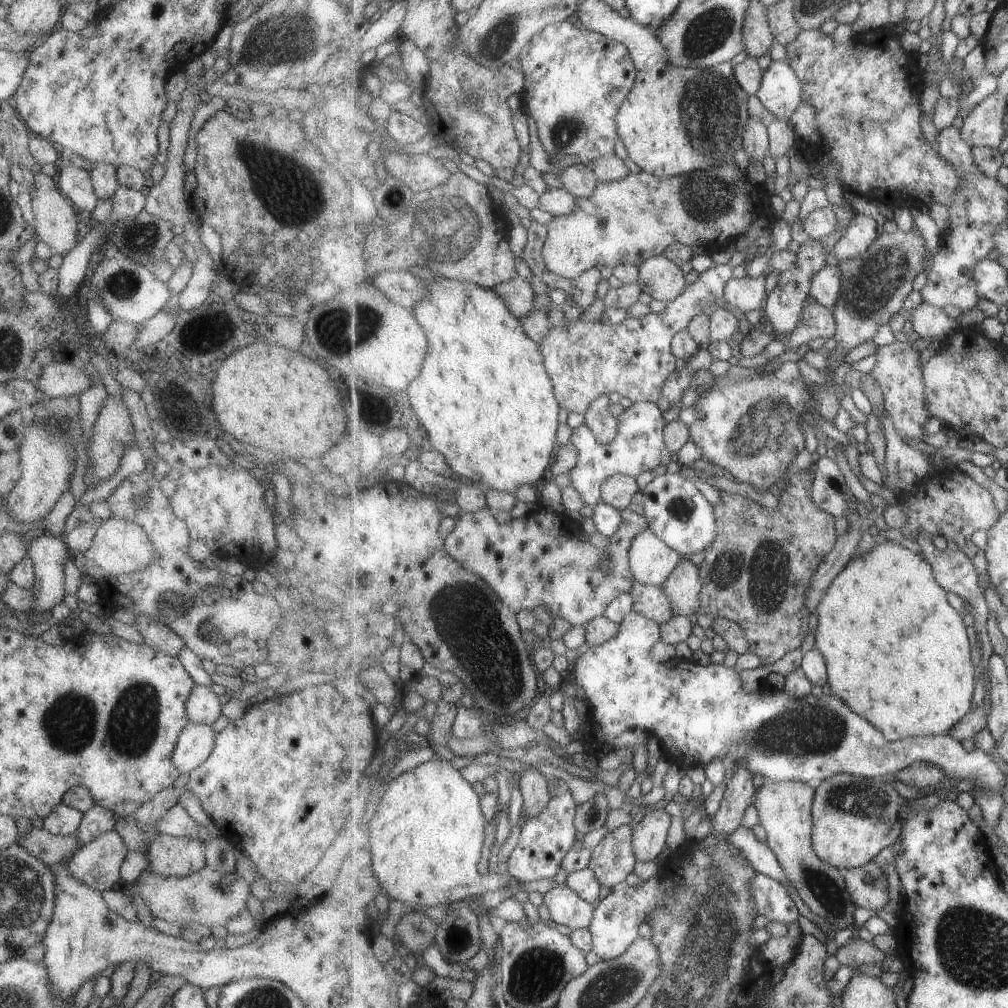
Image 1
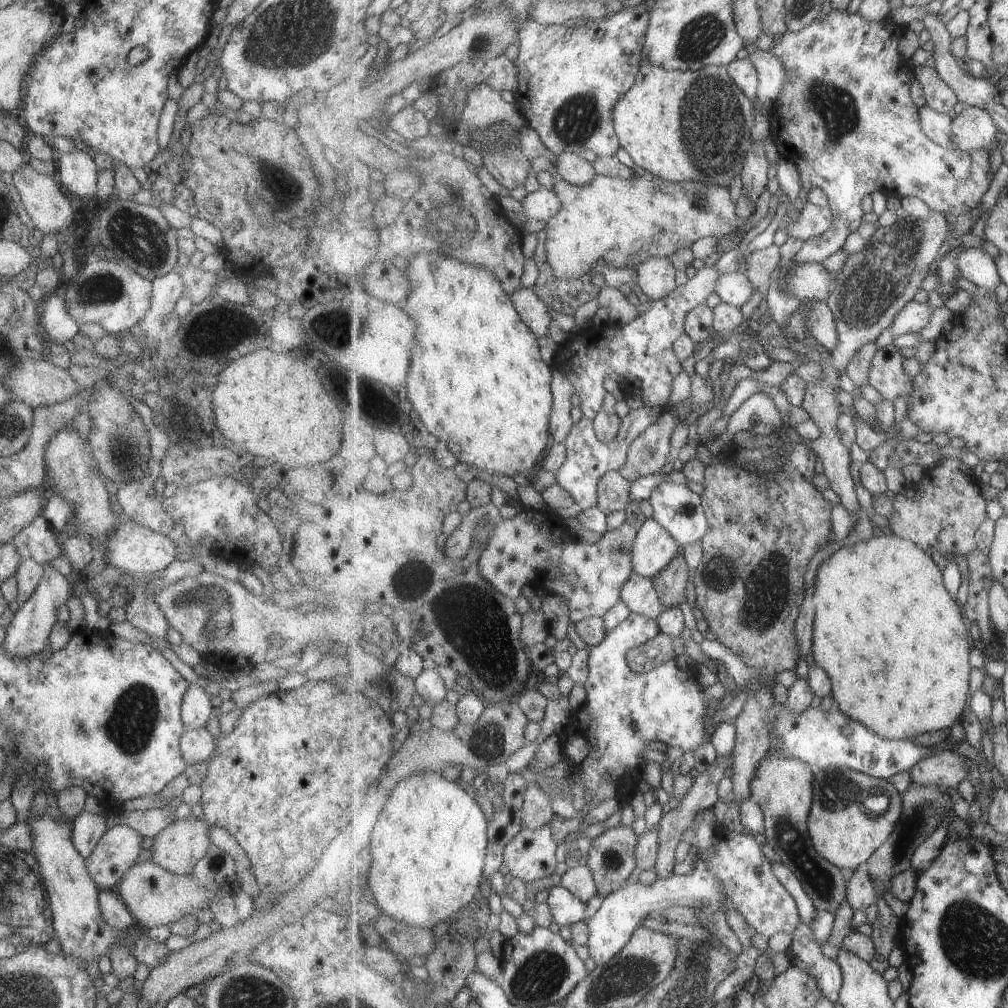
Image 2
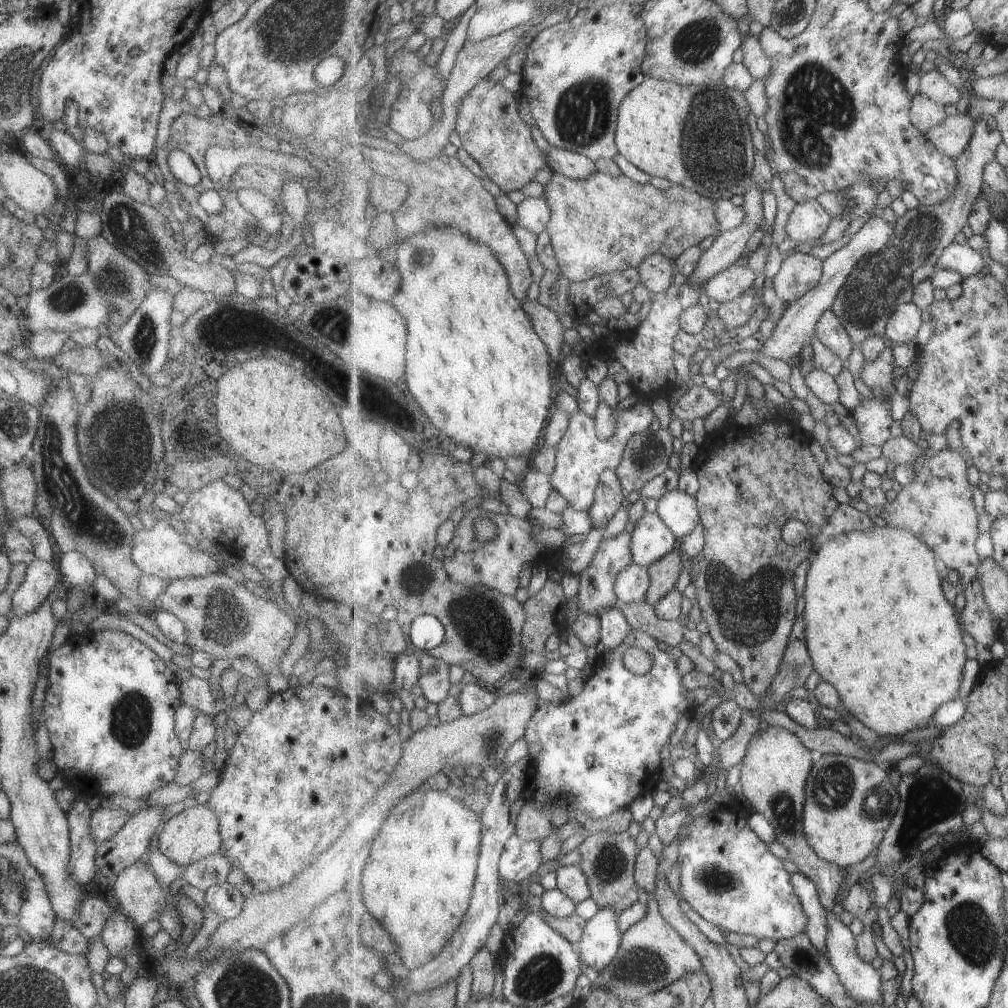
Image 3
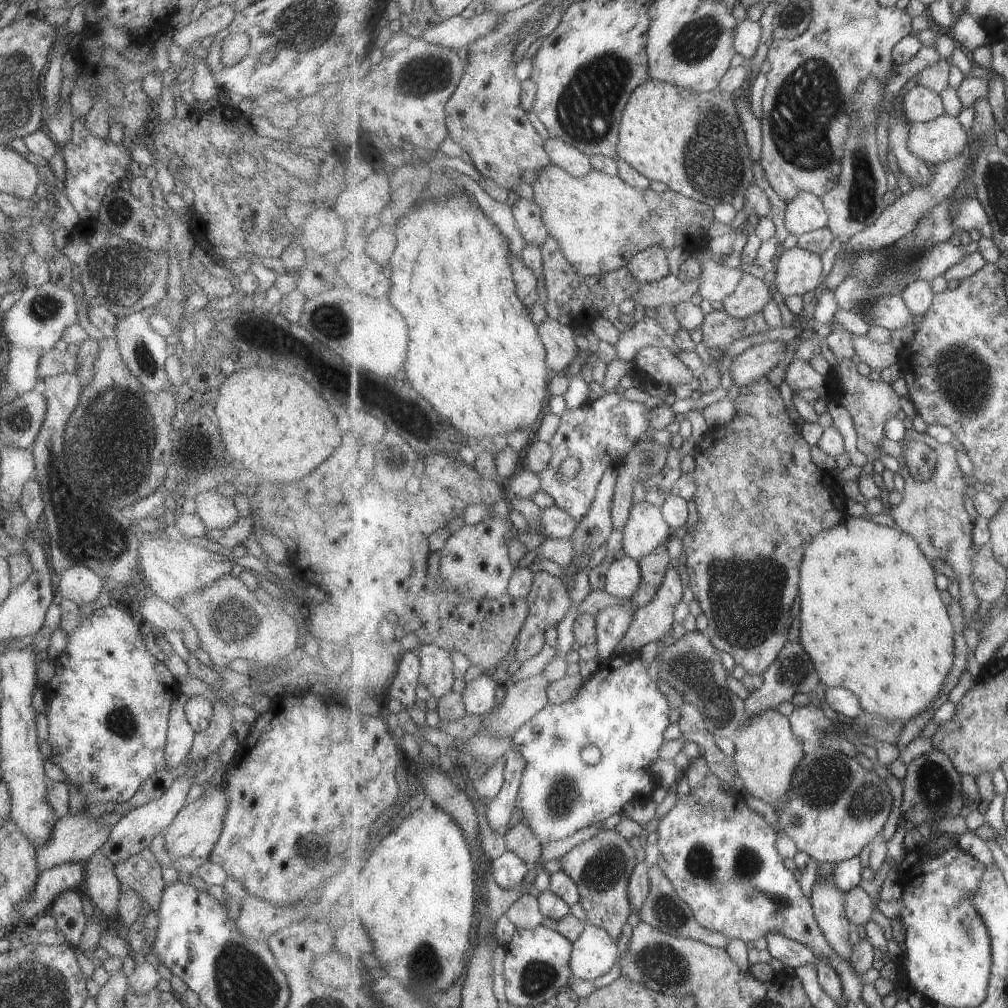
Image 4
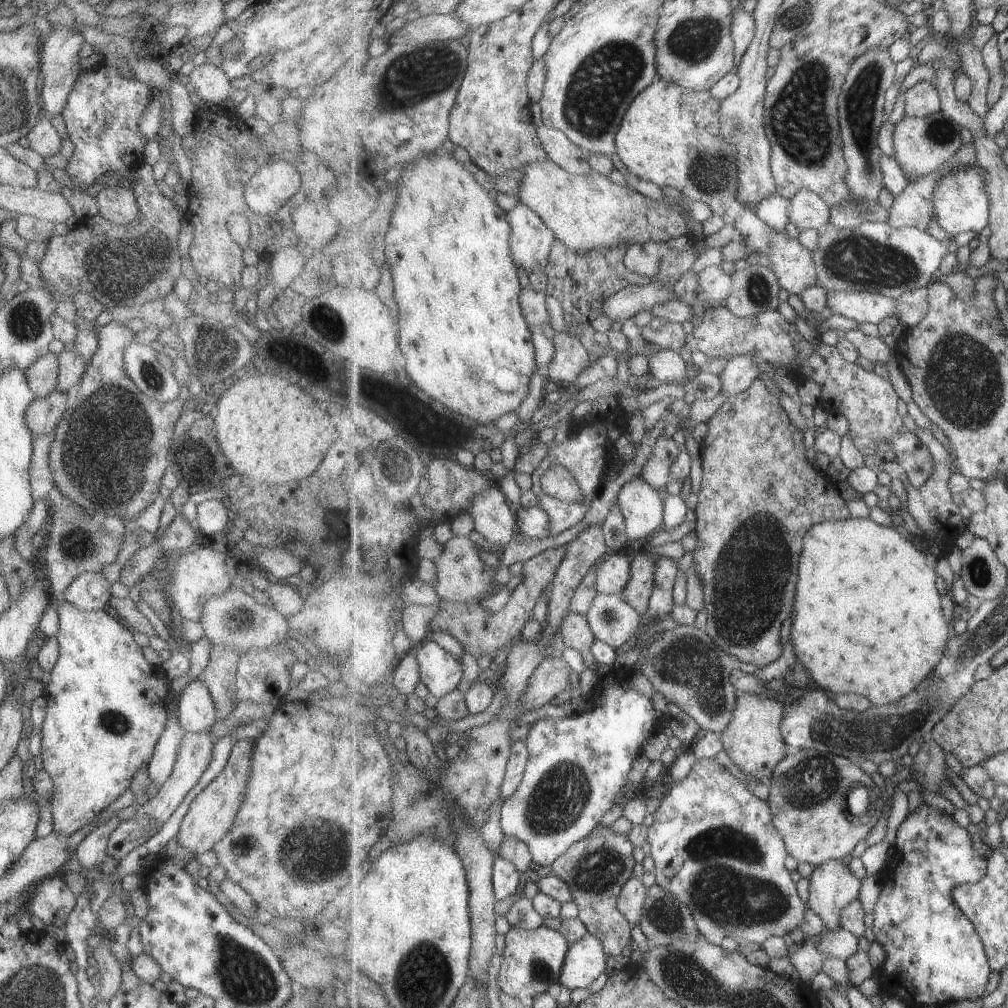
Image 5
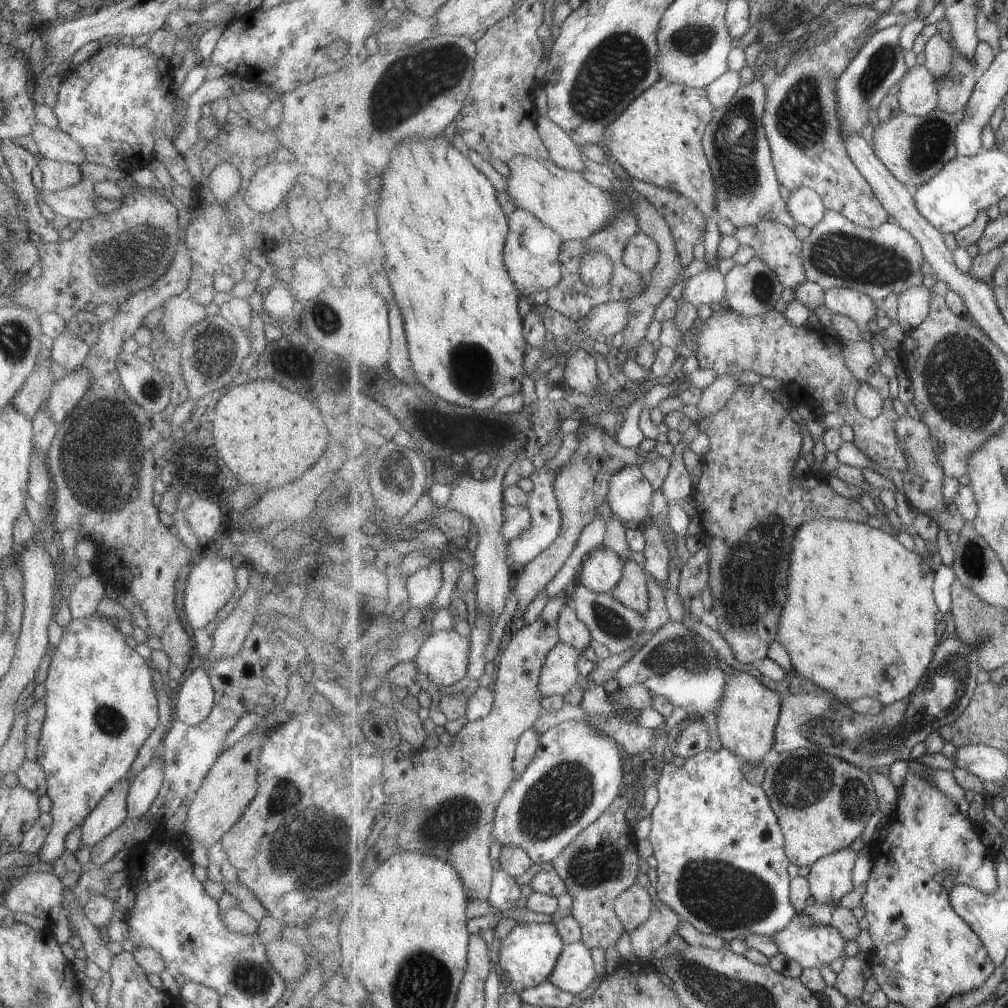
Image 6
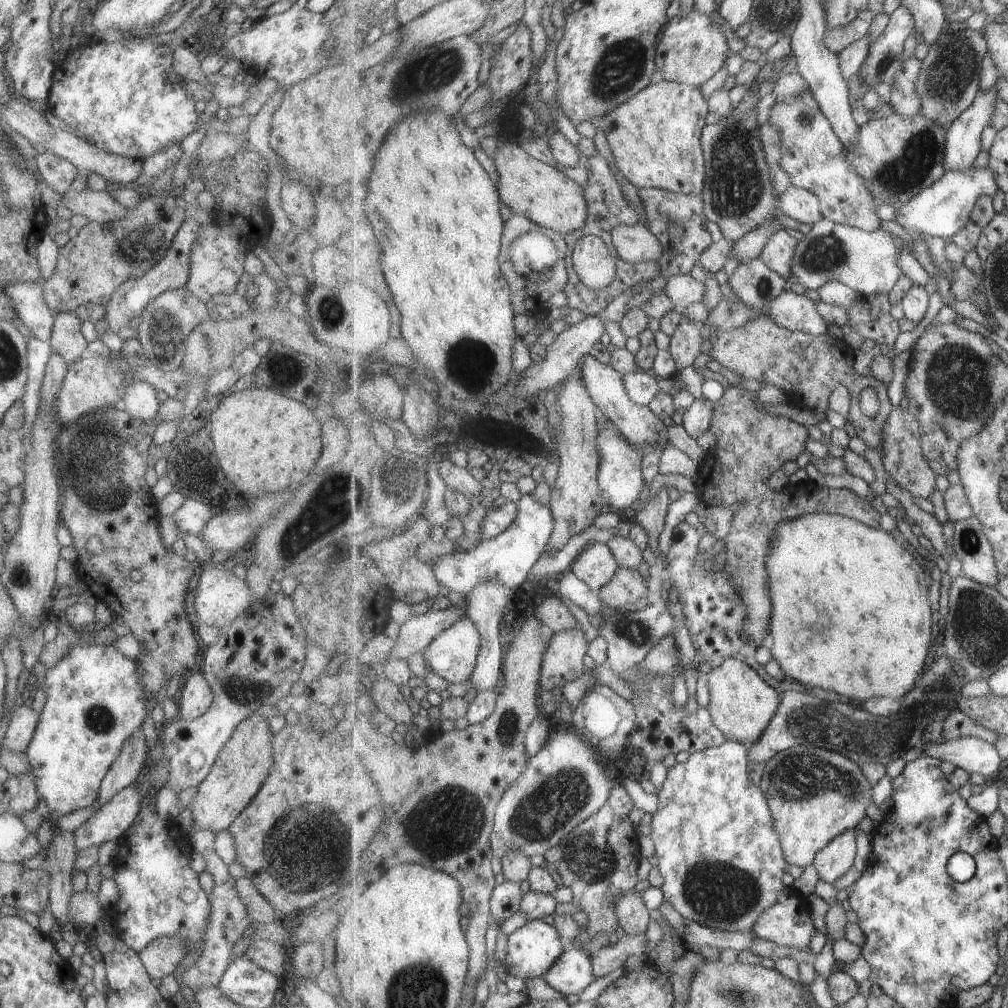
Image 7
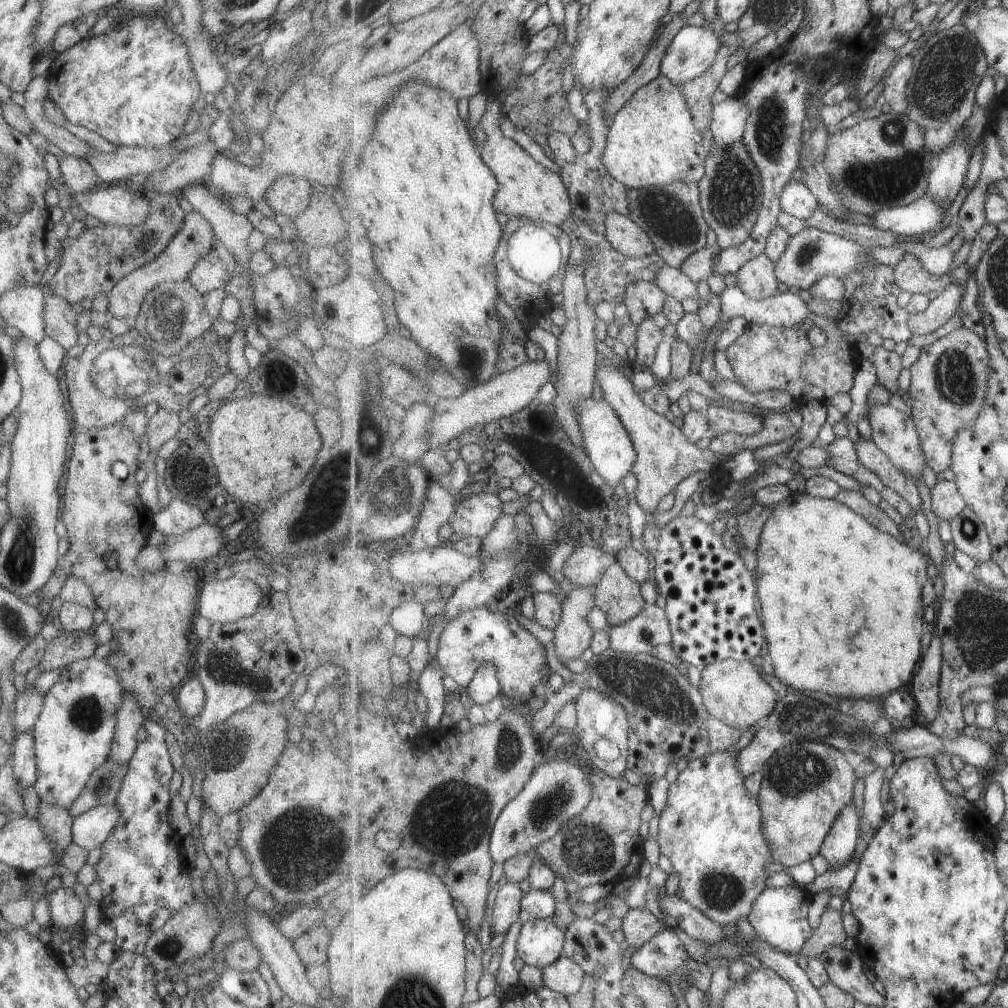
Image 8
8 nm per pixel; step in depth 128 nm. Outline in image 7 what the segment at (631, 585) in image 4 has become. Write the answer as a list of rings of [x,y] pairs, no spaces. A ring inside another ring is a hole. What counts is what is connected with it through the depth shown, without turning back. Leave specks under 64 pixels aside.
[[[595,542],[577,556],[571,571],[598,592],[613,580],[620,567],[608,543]]]

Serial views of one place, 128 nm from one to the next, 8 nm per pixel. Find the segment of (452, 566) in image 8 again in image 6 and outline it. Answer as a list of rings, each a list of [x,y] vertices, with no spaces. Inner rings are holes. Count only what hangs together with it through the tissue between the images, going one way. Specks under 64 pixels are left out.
[[[541,467],[537,469],[530,477],[533,478],[535,484],[535,490],[530,493],[529,502],[527,508],[532,514],[531,526],[529,530],[525,530],[521,536],[513,538],[509,541],[509,552],[507,552],[507,564],[509,568],[513,570],[513,576],[520,571],[521,568],[525,568],[527,564],[533,562],[541,552],[548,549],[553,542],[557,540],[559,536],[561,526],[563,526],[563,511],[554,489],[554,479],[562,469],[551,470],[551,468]]]

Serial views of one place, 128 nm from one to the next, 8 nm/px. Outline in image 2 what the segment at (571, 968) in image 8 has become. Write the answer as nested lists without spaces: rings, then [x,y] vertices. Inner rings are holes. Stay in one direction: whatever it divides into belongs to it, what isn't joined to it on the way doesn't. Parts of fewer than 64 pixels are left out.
[[[723,829],[717,830],[714,842],[711,844],[711,854],[700,854],[697,850],[695,862],[697,862],[697,866],[690,874],[673,875],[669,878],[657,876],[651,886],[645,886],[640,881],[632,879],[625,888],[613,892],[603,899],[596,913],[587,920],[590,936],[586,946],[597,965],[607,964],[616,954],[619,954],[631,940],[633,932],[641,927],[641,920],[646,918],[648,914],[656,910],[659,912],[659,910],[665,910],[665,908],[673,908],[673,906],[692,906],[717,911],[725,905],[726,910],[734,909],[739,912],[749,926],[768,937],[777,934],[777,932],[793,934],[799,928],[799,924],[804,923],[796,898],[793,898],[791,892],[785,888],[784,883],[777,878],[777,874],[773,870],[774,862],[769,861],[769,858],[763,854],[761,845],[755,840],[753,834],[733,831],[727,833]]]

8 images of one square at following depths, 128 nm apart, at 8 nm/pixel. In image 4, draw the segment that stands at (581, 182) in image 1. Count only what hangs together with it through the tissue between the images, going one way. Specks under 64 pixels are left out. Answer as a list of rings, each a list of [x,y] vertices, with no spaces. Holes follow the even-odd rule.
[[[549,137],[545,142],[545,148],[552,158],[552,164],[561,166],[573,176],[582,177],[594,169],[589,155],[581,152],[576,146],[563,142],[561,138]]]

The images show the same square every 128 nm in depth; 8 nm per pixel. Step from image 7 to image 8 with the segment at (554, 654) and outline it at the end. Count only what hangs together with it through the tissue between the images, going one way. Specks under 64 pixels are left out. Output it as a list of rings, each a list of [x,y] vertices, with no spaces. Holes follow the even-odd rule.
[[[577,586],[568,589],[563,600],[563,616],[554,632],[554,646],[558,660],[569,662],[591,647],[594,632],[587,616],[595,608],[596,586]]]

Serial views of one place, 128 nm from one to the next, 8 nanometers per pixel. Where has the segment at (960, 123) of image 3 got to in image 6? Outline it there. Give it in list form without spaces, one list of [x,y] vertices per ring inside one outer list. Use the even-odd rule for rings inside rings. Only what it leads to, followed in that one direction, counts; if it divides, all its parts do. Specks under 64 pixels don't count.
[[[939,109],[924,117],[900,112],[874,129],[873,150],[899,182],[916,191],[921,185],[931,182],[958,155],[955,138],[960,118],[958,113]]]

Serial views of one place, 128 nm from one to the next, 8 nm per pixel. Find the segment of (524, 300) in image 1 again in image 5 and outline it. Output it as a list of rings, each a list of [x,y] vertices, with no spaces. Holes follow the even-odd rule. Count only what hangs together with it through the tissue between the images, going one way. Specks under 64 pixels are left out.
[[[555,332],[552,342],[555,355],[548,367],[549,379],[567,384],[575,382],[577,376],[589,367],[590,354],[587,348],[579,338],[569,333]]]

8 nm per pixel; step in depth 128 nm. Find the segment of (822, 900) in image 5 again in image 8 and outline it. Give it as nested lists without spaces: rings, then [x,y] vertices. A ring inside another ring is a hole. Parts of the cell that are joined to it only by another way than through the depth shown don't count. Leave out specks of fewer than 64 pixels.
[[[849,806],[832,826],[820,853],[826,859],[828,868],[835,869],[853,858],[859,842],[859,816],[857,808]]]

